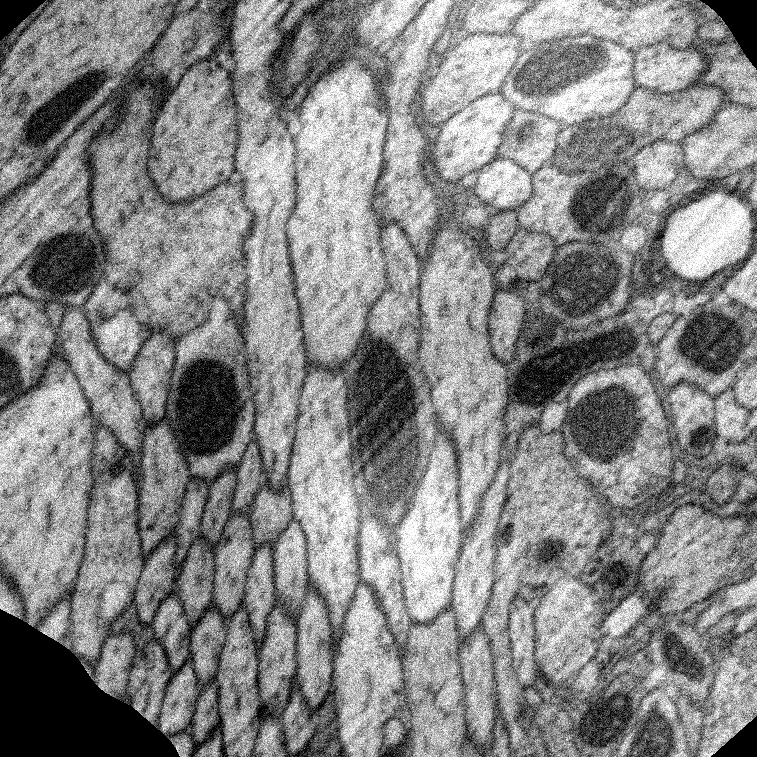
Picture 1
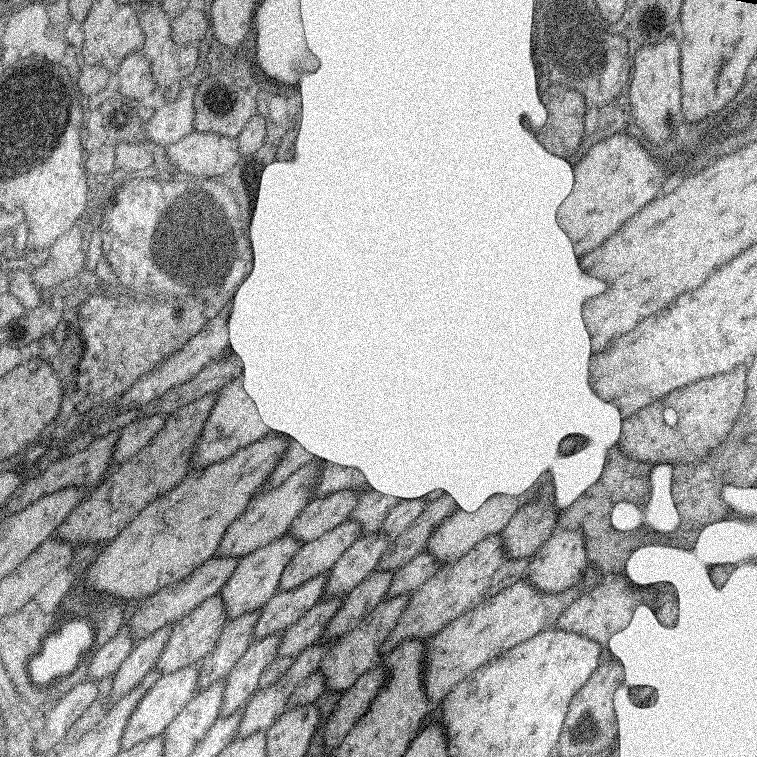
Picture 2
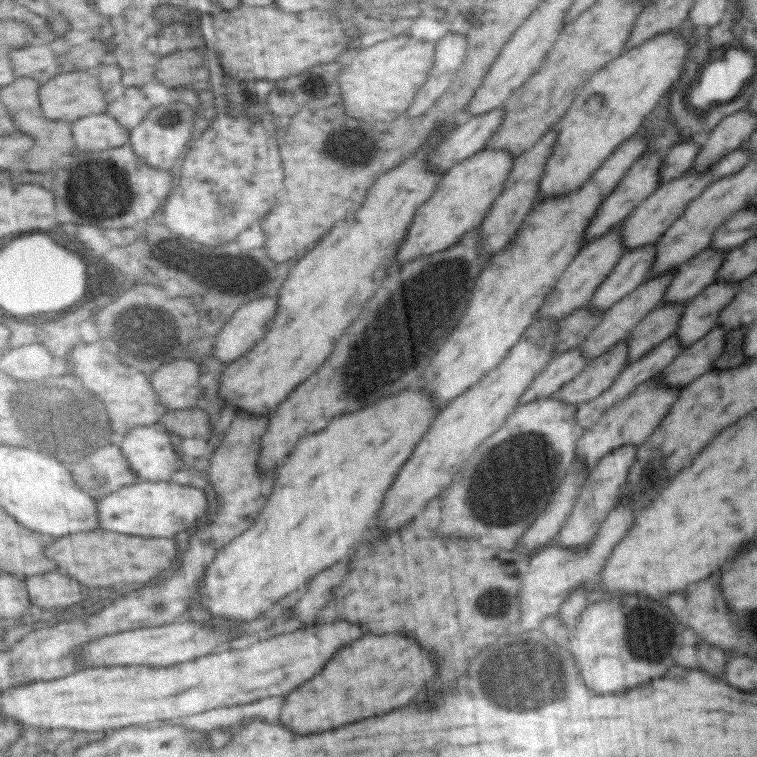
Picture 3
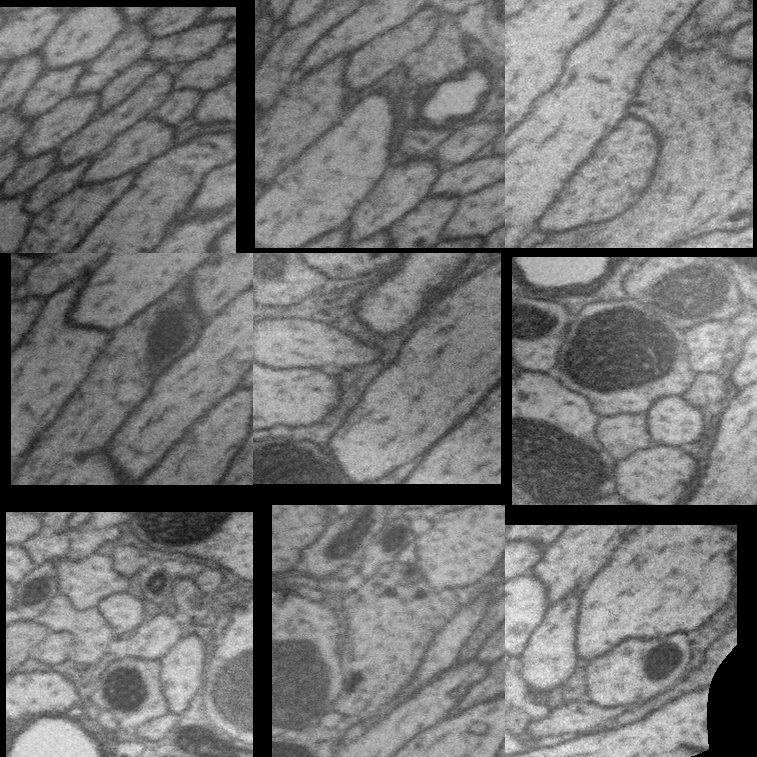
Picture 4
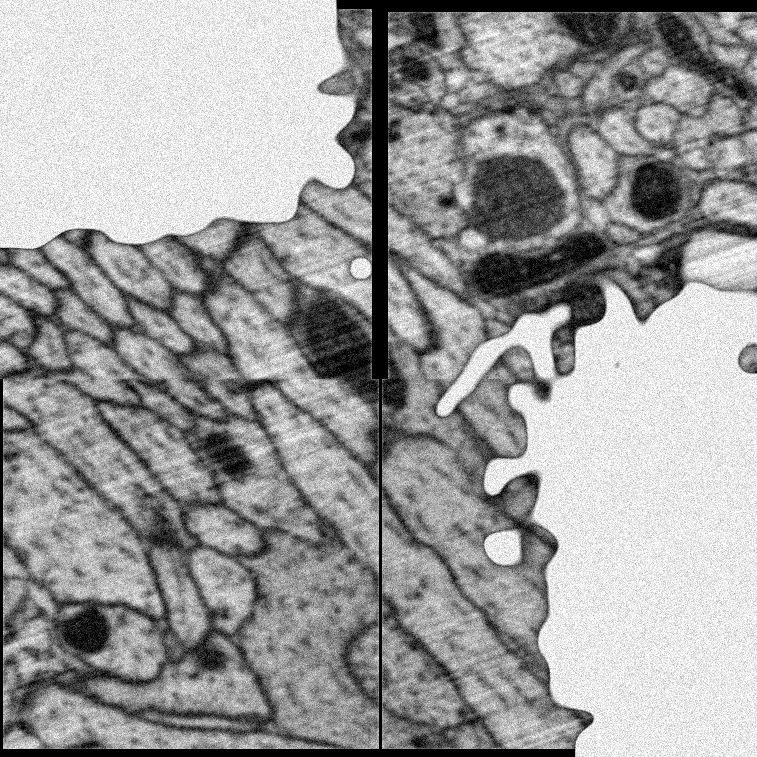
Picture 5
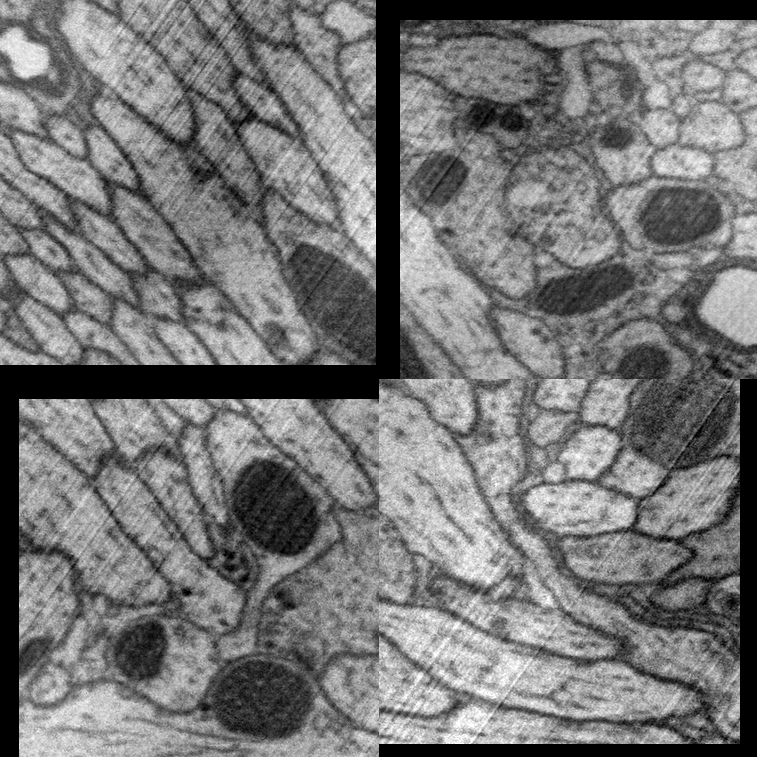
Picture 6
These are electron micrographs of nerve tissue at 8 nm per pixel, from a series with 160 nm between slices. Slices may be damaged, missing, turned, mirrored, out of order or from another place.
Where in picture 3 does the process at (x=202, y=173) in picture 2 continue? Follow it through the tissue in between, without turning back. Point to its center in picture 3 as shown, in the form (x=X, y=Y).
(x=158, y=140)

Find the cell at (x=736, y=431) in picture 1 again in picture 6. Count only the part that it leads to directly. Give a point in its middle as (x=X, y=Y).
(x=660, y=126)

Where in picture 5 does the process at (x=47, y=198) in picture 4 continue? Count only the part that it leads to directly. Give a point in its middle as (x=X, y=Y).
(x=159, y=402)

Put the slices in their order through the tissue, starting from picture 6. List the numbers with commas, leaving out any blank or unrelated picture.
6, 3, 1, 5, 4, 2

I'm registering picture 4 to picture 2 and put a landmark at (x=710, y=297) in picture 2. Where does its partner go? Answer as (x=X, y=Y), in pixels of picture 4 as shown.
(x=490, y=417)

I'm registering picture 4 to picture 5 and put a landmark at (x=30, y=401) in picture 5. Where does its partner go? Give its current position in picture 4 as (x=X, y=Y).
(x=208, y=163)

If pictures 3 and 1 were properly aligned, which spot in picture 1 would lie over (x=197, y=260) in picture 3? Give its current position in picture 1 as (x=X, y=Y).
(x=591, y=347)

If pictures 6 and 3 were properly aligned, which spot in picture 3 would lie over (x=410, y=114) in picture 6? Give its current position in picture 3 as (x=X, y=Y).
(x=367, y=94)

